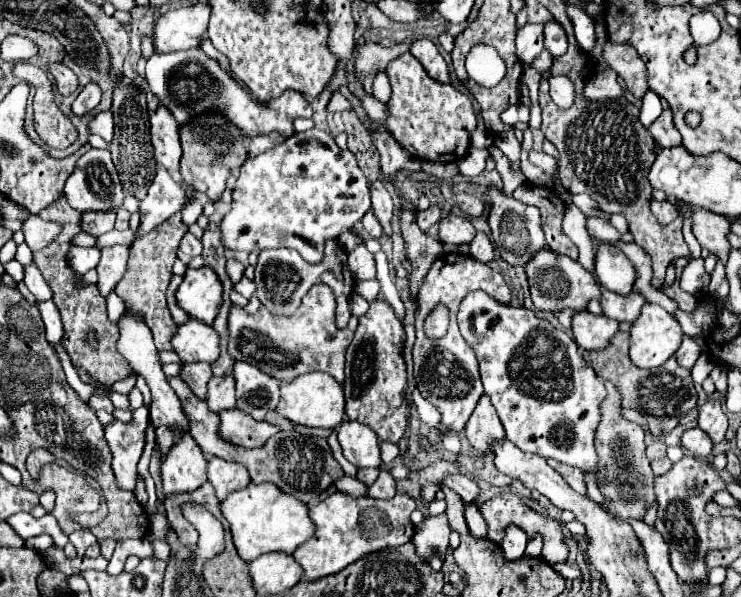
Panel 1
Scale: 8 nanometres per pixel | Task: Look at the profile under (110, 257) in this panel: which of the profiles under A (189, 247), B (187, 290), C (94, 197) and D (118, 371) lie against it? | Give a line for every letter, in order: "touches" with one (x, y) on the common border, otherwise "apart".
A: apart
B: apart
C: apart
D: touches (100, 292)

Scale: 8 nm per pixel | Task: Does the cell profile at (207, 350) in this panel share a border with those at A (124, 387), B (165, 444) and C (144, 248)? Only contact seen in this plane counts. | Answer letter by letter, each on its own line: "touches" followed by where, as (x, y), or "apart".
A: apart
B: apart
C: touches (172, 338)

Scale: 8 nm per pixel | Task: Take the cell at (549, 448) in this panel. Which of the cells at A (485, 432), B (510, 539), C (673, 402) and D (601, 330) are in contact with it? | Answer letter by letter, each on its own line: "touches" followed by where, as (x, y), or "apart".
A: touches (496, 413)
B: apart
C: touches (591, 367)
D: touches (575, 341)

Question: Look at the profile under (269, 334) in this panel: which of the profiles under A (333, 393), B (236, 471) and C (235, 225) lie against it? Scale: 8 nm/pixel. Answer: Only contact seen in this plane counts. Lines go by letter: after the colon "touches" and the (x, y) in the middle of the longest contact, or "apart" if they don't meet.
A: touches (313, 371)
B: apart
C: apart

